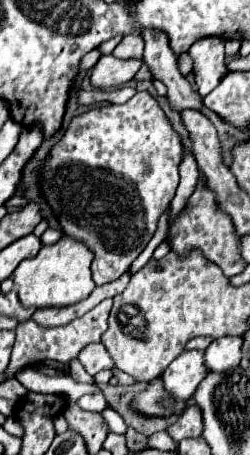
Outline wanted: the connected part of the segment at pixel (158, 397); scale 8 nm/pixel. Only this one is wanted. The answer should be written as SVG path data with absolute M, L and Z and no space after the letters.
M162 376L154 378L152 382L148 382L146 390L142 390L140 394L136 394L130 402L130 408L142 416L172 416L172 414L182 414L188 406L188 400L180 400L174 398L172 394L168 394L164 390L164 382Z

